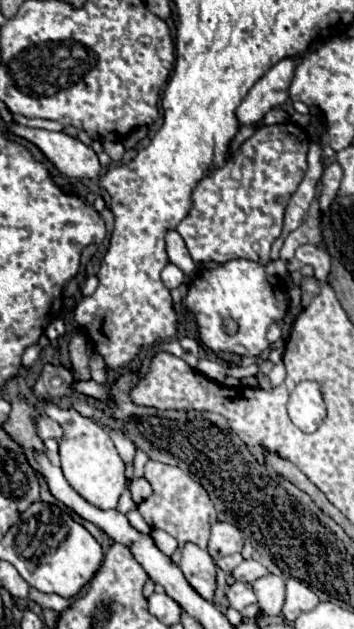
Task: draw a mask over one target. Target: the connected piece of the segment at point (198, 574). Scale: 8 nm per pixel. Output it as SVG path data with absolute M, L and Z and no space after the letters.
M186 543L182 547L182 559L180 559L180 569L188 583L208 601L214 597L216 589L216 565L208 551L196 547L194 543Z

